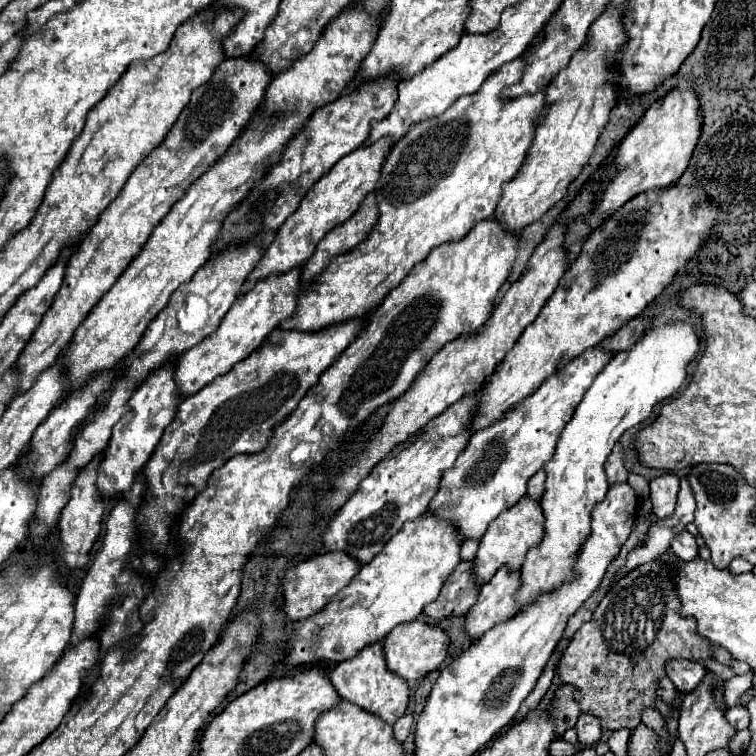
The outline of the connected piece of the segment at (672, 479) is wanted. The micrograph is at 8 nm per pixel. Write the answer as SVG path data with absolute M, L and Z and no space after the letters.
M664 474L660 478L654 478L650 482L650 500L652 500L652 512L664 520L674 514L676 496L680 490L680 480L674 474Z

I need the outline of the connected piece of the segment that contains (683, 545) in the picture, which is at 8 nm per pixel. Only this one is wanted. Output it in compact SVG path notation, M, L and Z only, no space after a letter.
M682 530L670 544L672 552L682 560L682 562L690 562L698 556L698 544L696 544L696 538L688 532L688 530Z

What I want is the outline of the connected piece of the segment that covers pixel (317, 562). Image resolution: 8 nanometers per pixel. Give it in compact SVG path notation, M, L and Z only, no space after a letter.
M326 552L318 554L296 568L290 568L284 576L284 610L292 620L304 620L318 614L330 600L350 584L350 580L360 572L362 564L348 556L346 552Z

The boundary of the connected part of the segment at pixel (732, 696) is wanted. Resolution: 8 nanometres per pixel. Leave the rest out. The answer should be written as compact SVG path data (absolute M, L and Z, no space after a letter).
M752 672L744 676L734 676L732 680L724 682L724 702L726 706L736 706L740 698L752 688Z

